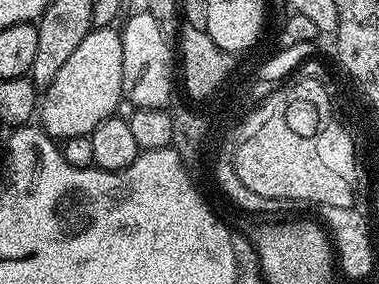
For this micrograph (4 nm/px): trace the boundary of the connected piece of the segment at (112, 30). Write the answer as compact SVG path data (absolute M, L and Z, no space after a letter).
M114 26L94 28L77 45L65 66L53 77L41 95L37 119L44 131L56 141L90 135L101 121L112 118L124 98L121 73L121 34Z

